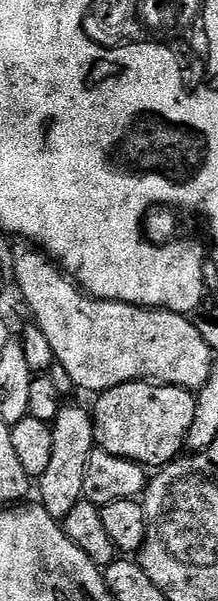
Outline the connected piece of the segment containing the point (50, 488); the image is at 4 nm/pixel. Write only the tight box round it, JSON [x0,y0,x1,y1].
[37,407,96,521]

